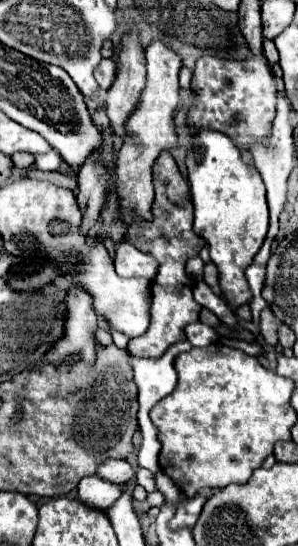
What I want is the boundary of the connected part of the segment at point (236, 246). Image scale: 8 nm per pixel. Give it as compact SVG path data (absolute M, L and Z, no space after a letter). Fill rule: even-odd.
M200 131L192 135L192 149L186 155L190 193L194 203L194 231L208 243L210 259L218 267L222 295L226 297L230 307L240 307L250 301L250 287L246 287L246 267L258 253L264 243L268 231L268 205L266 205L266 189L260 179L260 173L242 161L240 149L230 143L230 137L218 131Z

